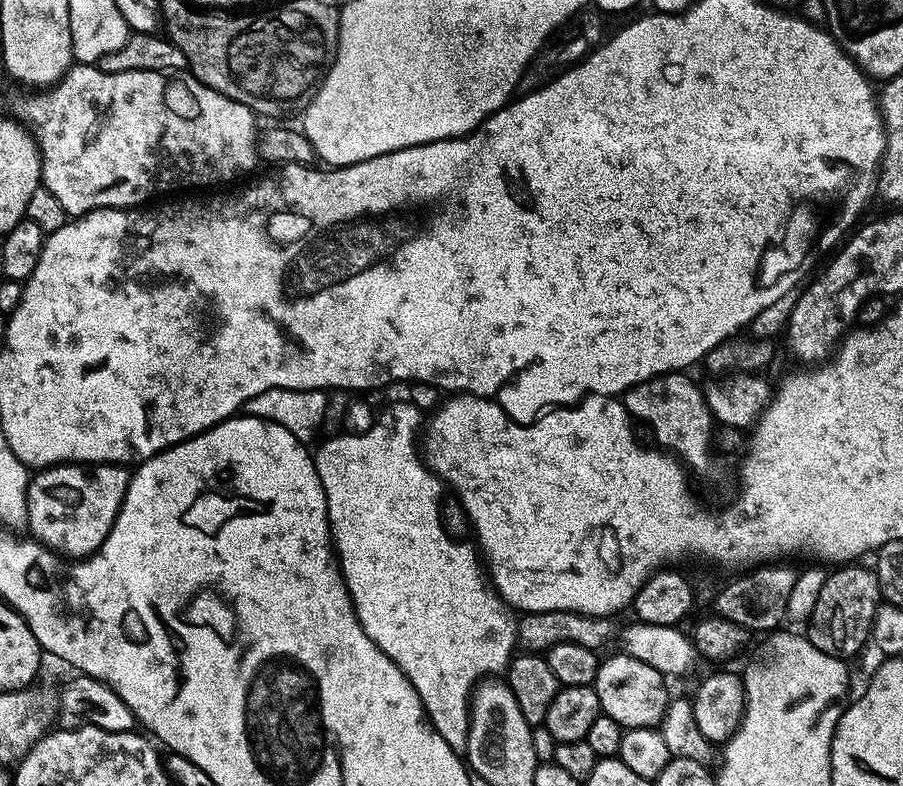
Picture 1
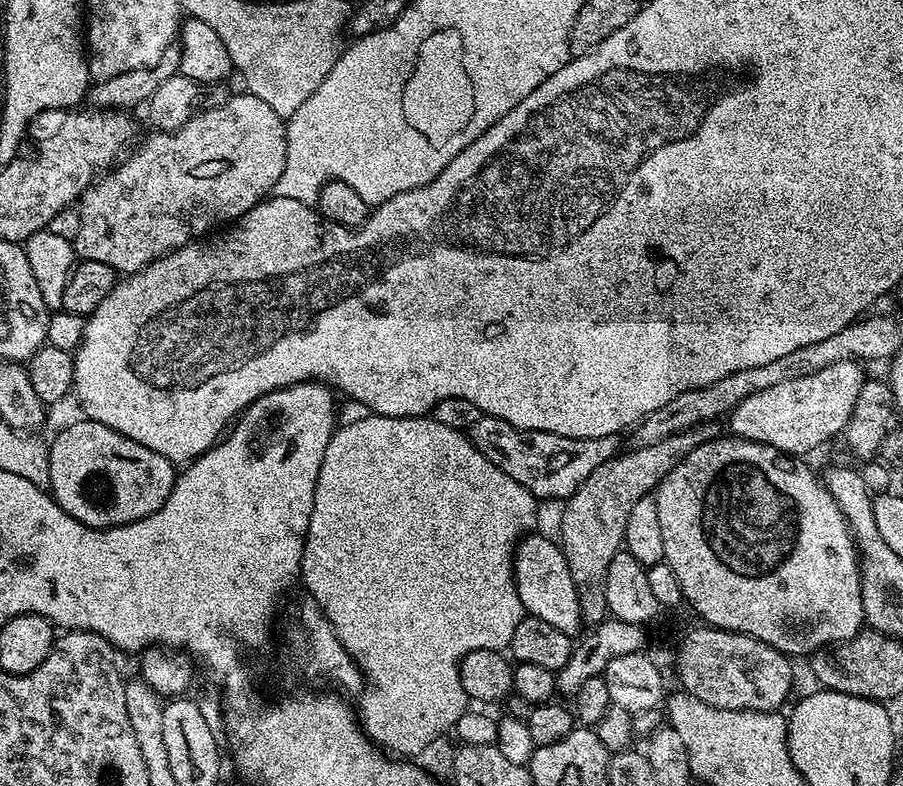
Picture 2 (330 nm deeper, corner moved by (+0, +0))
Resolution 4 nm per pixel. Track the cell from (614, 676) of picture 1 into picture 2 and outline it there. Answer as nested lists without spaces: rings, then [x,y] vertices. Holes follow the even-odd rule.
[[[528,534],[521,539],[520,543],[516,545],[516,559],[513,560],[512,565],[516,571],[516,589],[518,590],[518,598],[522,598],[522,606],[525,613],[530,616],[537,616],[542,618],[542,622],[547,622],[549,626],[554,626],[557,630],[562,630],[562,634],[576,638],[581,635],[582,621],[580,619],[580,603],[578,602],[578,590],[574,590],[574,578],[570,578],[570,566],[566,566],[566,558],[563,550],[560,549],[559,543],[555,539],[552,540],[548,536],[532,536],[536,534]]]

